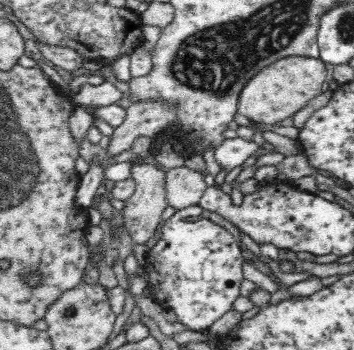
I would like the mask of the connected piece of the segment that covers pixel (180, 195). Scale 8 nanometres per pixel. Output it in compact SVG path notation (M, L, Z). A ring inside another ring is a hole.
M186 165L171 167L166 172L166 199L168 205L183 210L197 205L211 179L201 170Z

